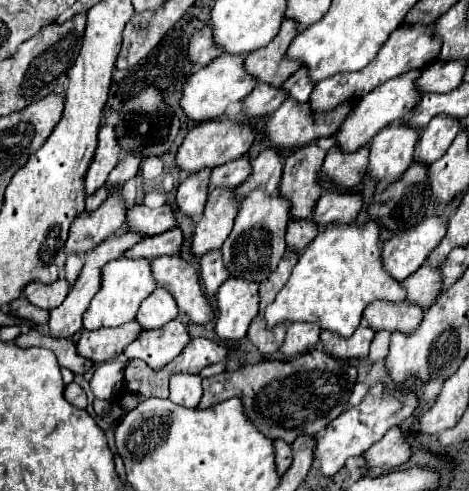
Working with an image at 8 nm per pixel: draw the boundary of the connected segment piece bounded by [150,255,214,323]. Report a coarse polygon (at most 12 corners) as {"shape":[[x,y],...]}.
{"shape":[[182,257],[150,261],[152,277],[170,289],[192,323],[208,323],[212,307],[198,271]]}

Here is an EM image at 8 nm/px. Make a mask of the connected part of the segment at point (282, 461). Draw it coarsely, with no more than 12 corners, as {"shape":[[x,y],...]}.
{"shape":[[274,441],[276,471],[282,475],[292,463],[292,449]]}

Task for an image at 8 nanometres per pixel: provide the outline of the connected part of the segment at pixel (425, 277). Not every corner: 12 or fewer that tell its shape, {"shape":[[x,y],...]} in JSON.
{"shape":[[424,263],[400,285],[406,301],[426,311],[440,295],[442,279]]}

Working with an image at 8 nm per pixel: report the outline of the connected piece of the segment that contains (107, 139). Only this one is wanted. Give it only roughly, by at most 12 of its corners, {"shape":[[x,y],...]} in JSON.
{"shape":[[110,125],[98,131],[96,153],[84,177],[86,195],[104,185],[120,157]]}

